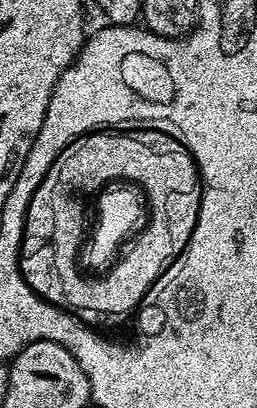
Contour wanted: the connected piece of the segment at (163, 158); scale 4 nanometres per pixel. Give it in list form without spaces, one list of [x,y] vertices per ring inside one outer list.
[[[145,125],[145,129],[129,129],[123,127],[122,129],[95,129],[92,131],[86,131],[82,137],[76,138],[72,141],[66,149],[62,149],[59,159],[55,159],[55,163],[51,167],[51,171],[47,171],[47,175],[43,179],[43,183],[39,183],[39,187],[35,191],[35,195],[31,199],[33,204],[33,213],[29,213],[29,237],[25,237],[25,261],[22,264],[25,265],[25,277],[29,277],[29,281],[33,281],[33,289],[38,289],[45,295],[45,297],[53,297],[53,301],[61,301],[61,305],[78,305],[79,295],[77,295],[77,280],[80,279],[81,273],[77,270],[77,265],[73,261],[65,262],[60,261],[59,258],[64,255],[68,249],[76,250],[79,246],[79,230],[81,227],[81,208],[84,207],[84,200],[88,194],[103,187],[105,183],[115,179],[115,175],[128,175],[130,178],[136,179],[143,187],[147,187],[149,194],[152,196],[152,213],[149,214],[149,221],[153,225],[153,229],[147,229],[144,232],[143,237],[149,237],[149,233],[153,233],[153,245],[145,245],[145,257],[141,257],[141,265],[137,265],[137,269],[145,269],[145,273],[133,273],[133,265],[128,265],[125,269],[118,269],[116,267],[110,268],[108,272],[101,278],[101,282],[97,281],[85,281],[81,285],[81,289],[87,296],[84,298],[84,305],[87,307],[103,307],[104,309],[112,309],[113,314],[127,315],[127,311],[136,310],[141,301],[144,299],[147,291],[156,282],[153,277],[153,269],[157,269],[157,274],[161,275],[162,271],[166,269],[164,265],[161,265],[161,257],[165,257],[165,253],[153,253],[153,249],[161,249],[161,245],[173,245],[173,249],[177,249],[177,245],[182,245],[184,248],[191,239],[193,234],[193,228],[197,222],[197,216],[199,215],[199,207],[201,206],[201,190],[203,188],[201,184],[201,175],[197,171],[197,162],[194,161],[193,156],[190,155],[189,149],[179,140],[179,138],[173,133],[157,133],[157,129],[153,129],[153,125]]]

